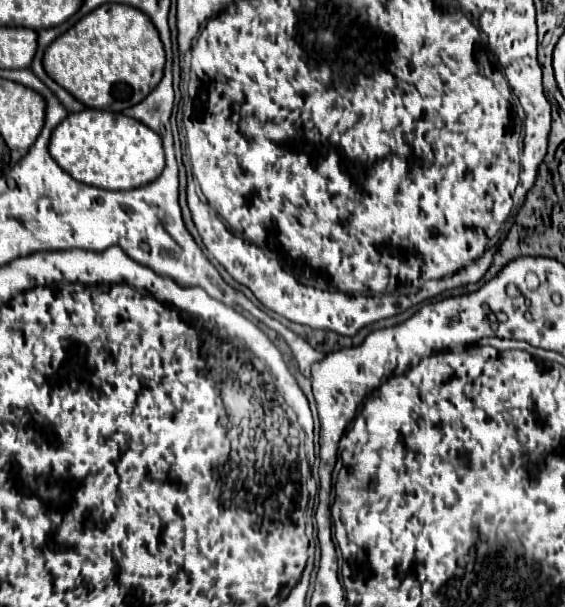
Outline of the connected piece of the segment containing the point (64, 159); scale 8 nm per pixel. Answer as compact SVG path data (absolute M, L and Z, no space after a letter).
M89 110L69 114L49 142L53 160L75 180L105 190L131 190L153 182L165 168L165 150L159 134L149 126L111 110Z

